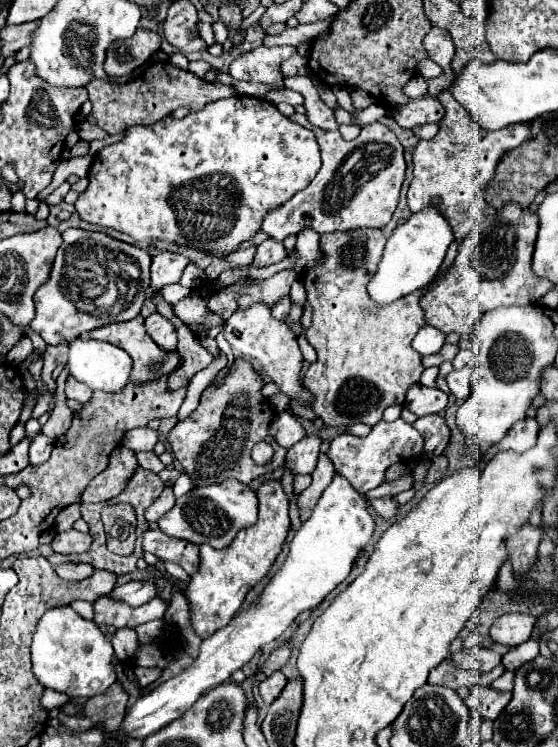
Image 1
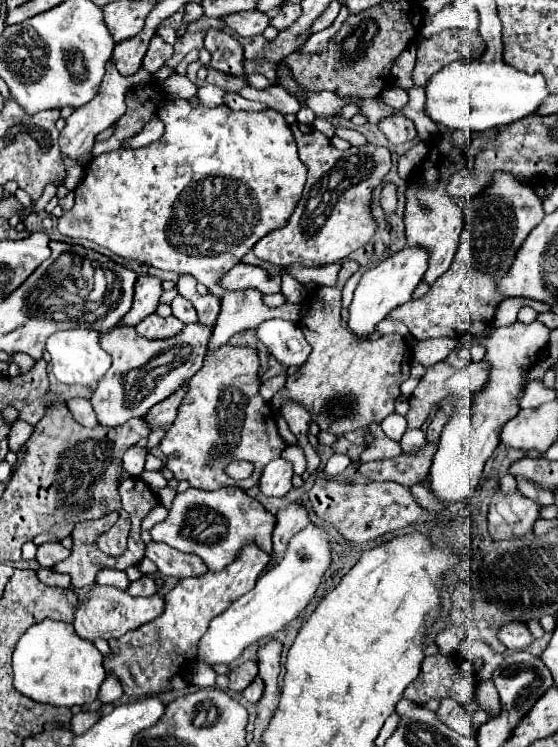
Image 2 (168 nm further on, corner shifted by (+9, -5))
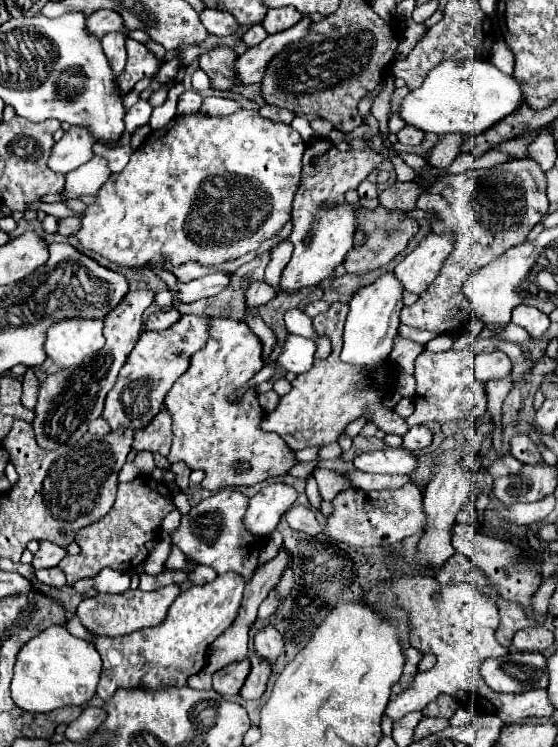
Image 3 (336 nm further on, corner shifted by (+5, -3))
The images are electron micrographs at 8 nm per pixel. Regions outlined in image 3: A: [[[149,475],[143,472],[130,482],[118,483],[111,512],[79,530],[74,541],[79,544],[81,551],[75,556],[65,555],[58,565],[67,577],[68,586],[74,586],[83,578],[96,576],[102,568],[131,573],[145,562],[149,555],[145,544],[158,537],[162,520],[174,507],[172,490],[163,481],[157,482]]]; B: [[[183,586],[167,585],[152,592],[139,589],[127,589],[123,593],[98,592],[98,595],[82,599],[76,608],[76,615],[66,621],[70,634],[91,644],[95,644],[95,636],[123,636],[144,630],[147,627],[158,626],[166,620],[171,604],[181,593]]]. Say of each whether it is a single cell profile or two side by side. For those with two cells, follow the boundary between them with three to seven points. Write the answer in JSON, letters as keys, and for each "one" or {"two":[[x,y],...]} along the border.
{"A":"one","B":{"two":[[76,614],[76,617],[95,635]]}}

